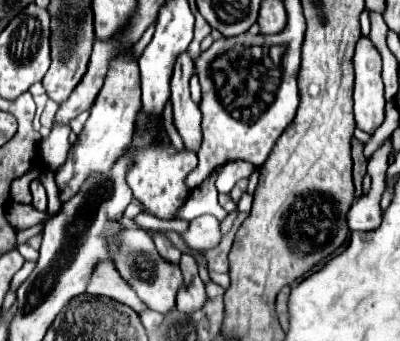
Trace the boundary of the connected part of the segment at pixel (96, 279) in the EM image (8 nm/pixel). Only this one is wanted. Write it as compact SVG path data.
M102 260L98 266L94 266L86 292L94 294L94 296L108 296L112 300L118 300L118 302L134 308L136 312L146 308L142 304L142 300L134 294L134 290L130 290L130 286L120 278L120 274L116 272L116 268L110 260Z

